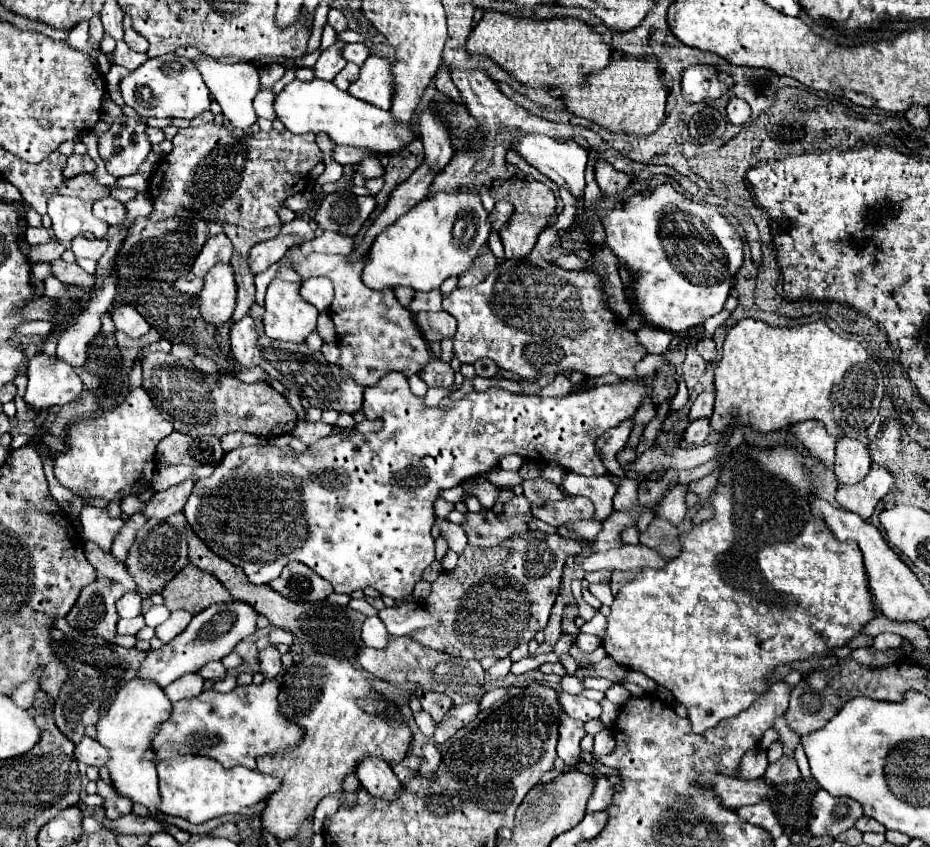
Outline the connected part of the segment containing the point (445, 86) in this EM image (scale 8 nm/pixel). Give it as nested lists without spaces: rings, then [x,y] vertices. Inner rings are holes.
[[[445,69],[439,71],[435,85],[437,85],[437,91],[443,93],[447,99],[451,99],[451,101],[455,101],[455,103],[463,103],[463,97],[461,97],[459,89],[453,85],[453,81],[451,81],[451,77],[449,77],[449,71],[445,71]]]

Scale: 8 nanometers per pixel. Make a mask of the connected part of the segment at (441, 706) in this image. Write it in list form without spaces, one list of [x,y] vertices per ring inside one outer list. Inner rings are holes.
[[[417,693],[423,711],[427,711],[435,721],[441,721],[443,713],[453,705],[449,695],[439,695],[439,693]]]

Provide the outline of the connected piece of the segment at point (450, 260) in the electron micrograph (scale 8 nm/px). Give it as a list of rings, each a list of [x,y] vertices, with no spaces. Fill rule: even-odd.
[[[461,189],[459,193],[435,193],[415,205],[411,211],[401,215],[393,225],[389,225],[379,237],[375,237],[367,263],[363,269],[363,283],[371,289],[385,289],[405,285],[415,291],[431,291],[439,287],[447,277],[461,275],[471,261],[479,255],[481,245],[487,241],[491,233],[489,211],[483,207],[481,197],[473,189]]]

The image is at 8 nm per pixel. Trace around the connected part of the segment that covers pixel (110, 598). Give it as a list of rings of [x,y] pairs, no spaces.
[[[85,543],[85,555],[89,559],[89,563],[95,567],[97,571],[97,581],[87,585],[77,603],[73,605],[73,609],[69,611],[69,615],[65,617],[67,623],[85,633],[85,635],[91,635],[91,637],[101,637],[105,641],[115,641],[117,637],[117,631],[115,631],[115,625],[119,621],[119,615],[117,615],[117,609],[115,609],[115,603],[127,593],[127,591],[133,591],[135,589],[135,581],[131,581],[131,575],[127,573],[125,565],[119,563],[117,559],[111,557],[111,553],[105,553],[101,551],[97,545],[93,543]]]

